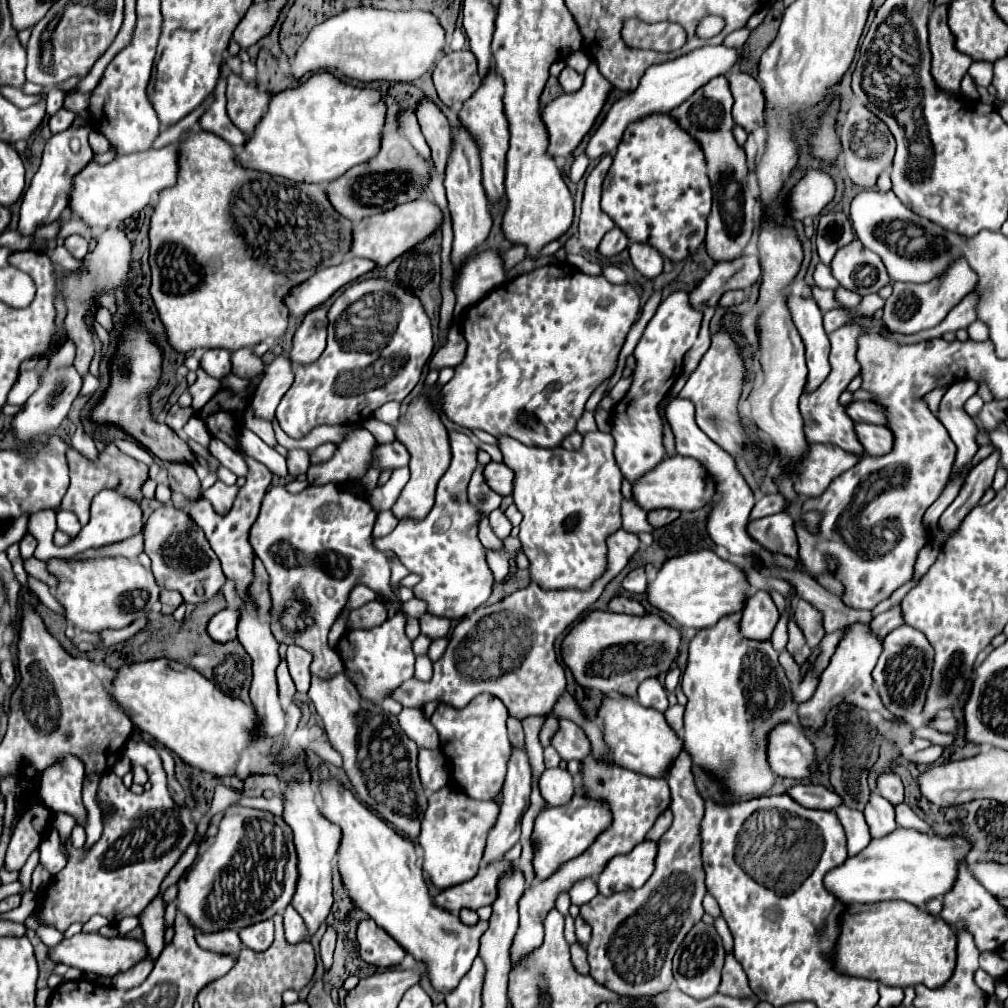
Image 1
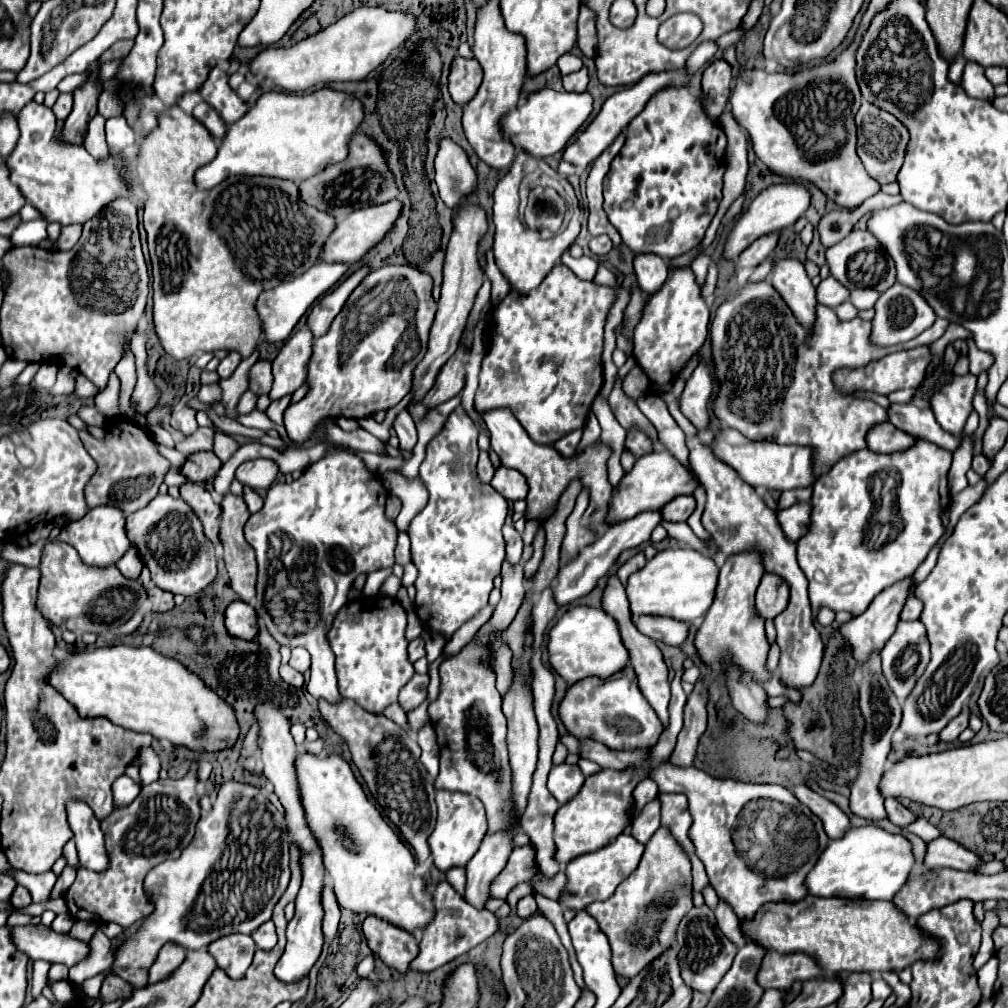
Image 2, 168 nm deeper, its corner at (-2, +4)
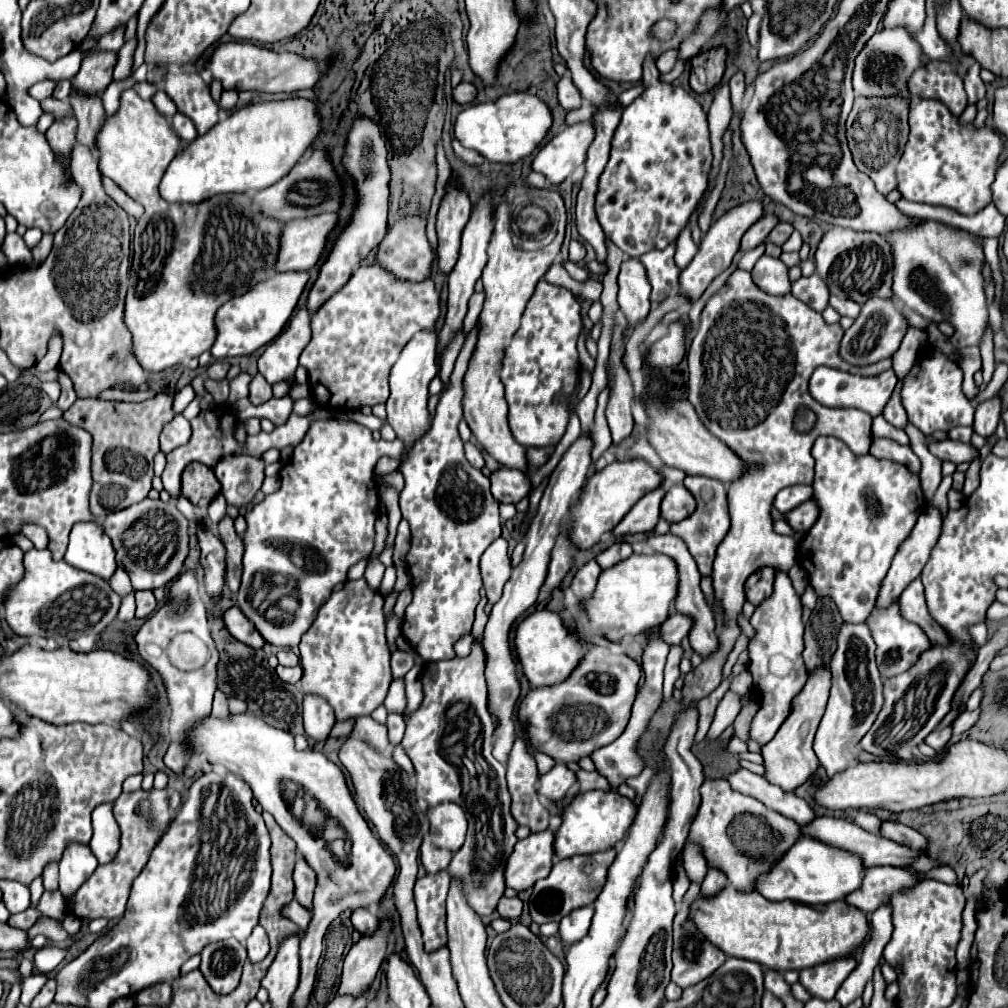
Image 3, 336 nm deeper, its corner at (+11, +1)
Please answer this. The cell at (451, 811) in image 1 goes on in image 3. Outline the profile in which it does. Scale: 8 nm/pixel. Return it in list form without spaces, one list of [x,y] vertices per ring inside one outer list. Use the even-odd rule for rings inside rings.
[[[447,801],[427,809],[427,819],[431,825],[431,837],[435,847],[447,849],[451,853],[459,851],[467,833],[467,819],[459,805]]]

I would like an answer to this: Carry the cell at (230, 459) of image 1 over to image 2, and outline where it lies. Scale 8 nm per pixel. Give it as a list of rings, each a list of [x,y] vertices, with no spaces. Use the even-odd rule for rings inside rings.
[[[258,458],[258,460],[242,462],[238,466],[238,476],[236,478],[244,486],[260,490],[260,488],[270,488],[276,476],[278,476],[278,464],[270,458]]]

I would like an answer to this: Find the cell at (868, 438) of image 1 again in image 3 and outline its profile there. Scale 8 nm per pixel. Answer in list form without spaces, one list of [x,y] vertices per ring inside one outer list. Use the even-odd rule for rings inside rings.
[[[872,439],[869,453],[877,459],[888,459],[907,465],[911,471],[921,469],[919,457],[911,451],[910,445],[901,445],[891,439]]]

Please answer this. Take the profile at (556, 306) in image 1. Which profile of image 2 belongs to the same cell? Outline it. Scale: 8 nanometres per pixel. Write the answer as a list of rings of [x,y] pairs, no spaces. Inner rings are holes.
[[[556,264],[528,296],[508,294],[490,318],[490,350],[482,360],[480,386],[474,398],[478,412],[508,406],[538,444],[554,444],[576,428],[584,428],[590,406],[602,388],[602,340],[606,314],[614,302],[610,286],[580,280],[568,266]]]

